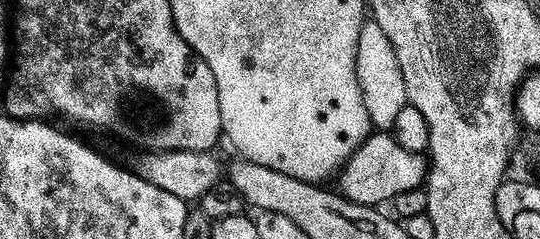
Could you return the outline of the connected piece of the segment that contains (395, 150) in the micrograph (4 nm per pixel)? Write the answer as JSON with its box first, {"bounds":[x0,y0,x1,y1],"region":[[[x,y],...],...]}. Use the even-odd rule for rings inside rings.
{"bounds":[336,130,428,207],"region":[[[375,130],[367,135],[337,172],[336,187],[345,199],[378,207],[389,204],[400,193],[408,193],[408,189],[421,188],[426,182],[427,170],[428,159],[425,154],[404,149],[390,131]]]}

